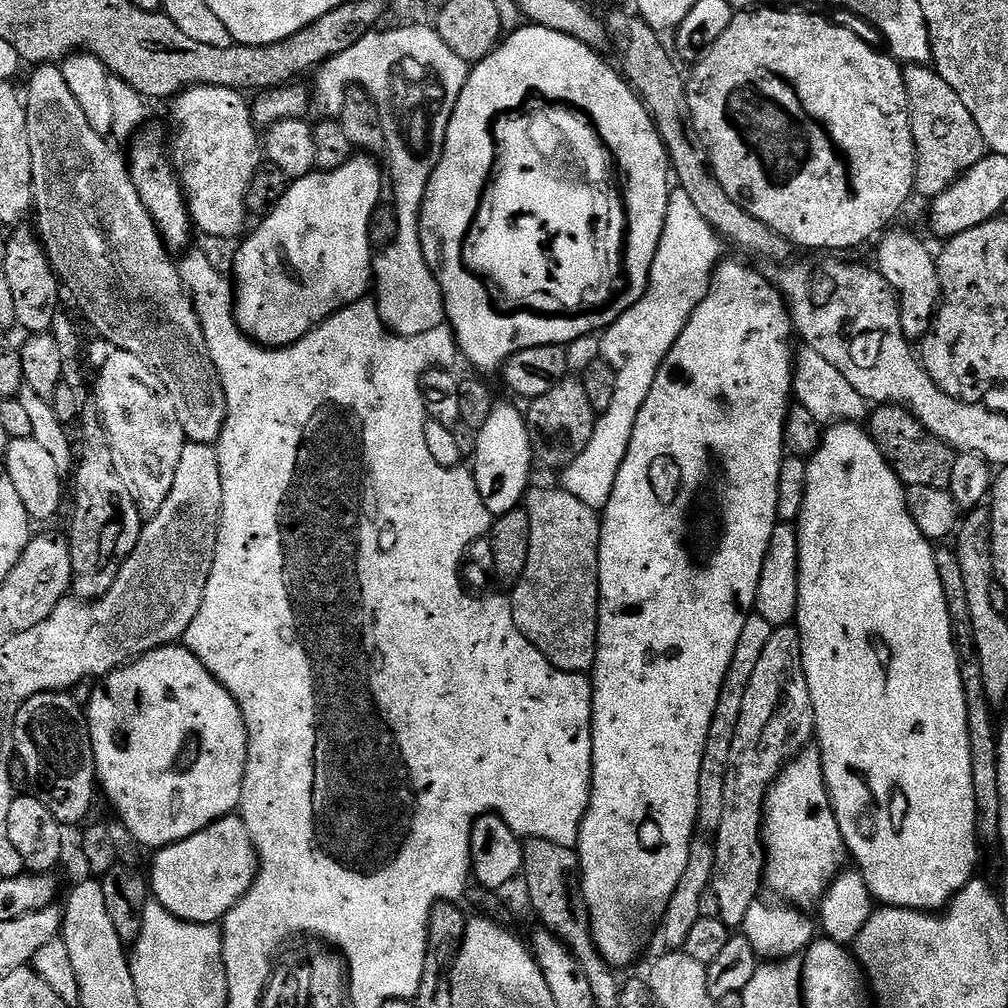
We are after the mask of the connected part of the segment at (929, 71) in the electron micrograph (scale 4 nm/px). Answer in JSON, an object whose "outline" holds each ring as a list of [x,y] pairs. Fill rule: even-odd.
{"outline":[[[909,64],[903,69],[908,95],[908,111],[912,114],[912,133],[916,143],[915,195],[934,198],[951,186],[962,173],[970,170],[986,155],[986,145],[978,122],[966,110],[962,98],[954,94],[954,86],[928,64]]]}

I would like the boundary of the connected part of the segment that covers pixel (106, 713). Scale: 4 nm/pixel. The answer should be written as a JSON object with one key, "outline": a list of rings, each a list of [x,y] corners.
{"outline":[[[174,643],[168,644],[165,648],[150,650],[145,656],[139,656],[131,664],[123,665],[119,670],[103,677],[93,687],[92,696],[86,705],[86,715],[88,729],[92,735],[92,753],[96,759],[99,787],[101,789],[104,787],[109,802],[116,807],[116,812],[120,815],[117,816],[119,823],[126,825],[130,834],[134,834],[136,843],[145,849],[159,850],[168,847],[169,844],[176,844],[180,840],[198,834],[203,828],[208,828],[215,820],[233,815],[239,809],[246,774],[246,758],[248,757],[246,722],[242,718],[242,710],[238,706],[238,702],[234,702],[230,690],[226,690],[216,681],[214,674],[210,674],[210,670],[206,670],[206,666],[202,666],[202,662],[198,662],[198,658],[189,648]]]}

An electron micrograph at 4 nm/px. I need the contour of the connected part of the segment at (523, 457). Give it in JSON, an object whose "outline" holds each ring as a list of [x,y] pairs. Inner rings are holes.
{"outline":[[[493,403],[490,418],[486,418],[484,425],[476,432],[476,454],[470,464],[472,477],[478,486],[478,494],[482,502],[486,502],[486,510],[490,510],[493,518],[510,514],[510,510],[521,507],[530,488],[528,479],[532,476],[532,464],[534,465],[532,439],[525,413],[521,409],[519,412],[512,404]]]}

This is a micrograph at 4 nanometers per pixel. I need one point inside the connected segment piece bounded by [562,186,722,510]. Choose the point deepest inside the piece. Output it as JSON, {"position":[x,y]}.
{"position":[688,254]}

